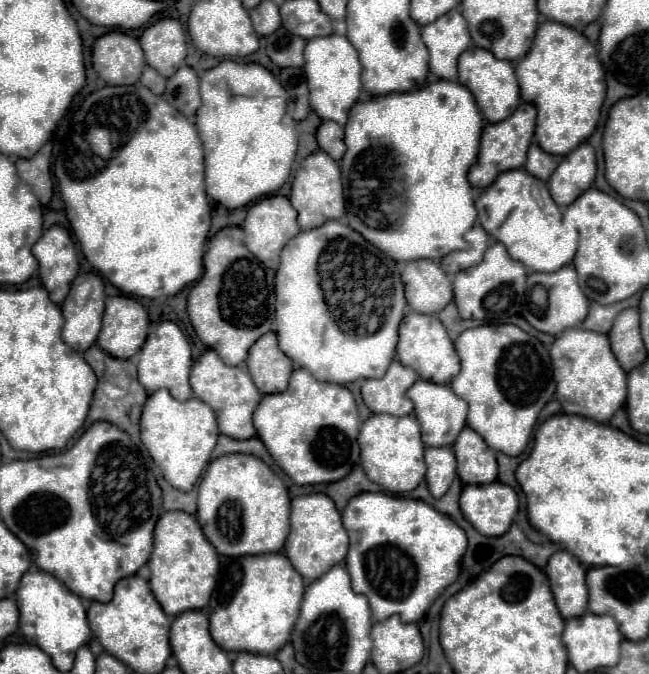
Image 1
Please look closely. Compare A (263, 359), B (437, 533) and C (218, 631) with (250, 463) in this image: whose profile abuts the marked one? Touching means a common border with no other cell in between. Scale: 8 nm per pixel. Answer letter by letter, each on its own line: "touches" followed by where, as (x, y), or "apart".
A: apart
B: apart
C: touches (252, 554)

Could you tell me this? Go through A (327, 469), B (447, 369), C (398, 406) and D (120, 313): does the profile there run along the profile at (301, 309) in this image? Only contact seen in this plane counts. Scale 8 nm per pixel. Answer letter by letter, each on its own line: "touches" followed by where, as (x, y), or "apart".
A: touches (316, 378)
B: touches (397, 333)
C: touches (383, 375)
D: apart

